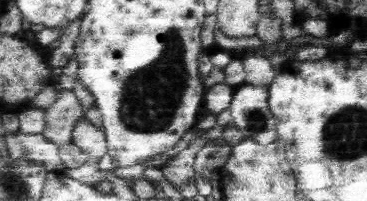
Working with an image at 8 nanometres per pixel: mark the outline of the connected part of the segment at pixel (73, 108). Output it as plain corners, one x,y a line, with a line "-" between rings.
73,90
59,91
56,102
44,110
45,128
42,135
57,146
71,143
72,130
79,119
85,118
82,106

